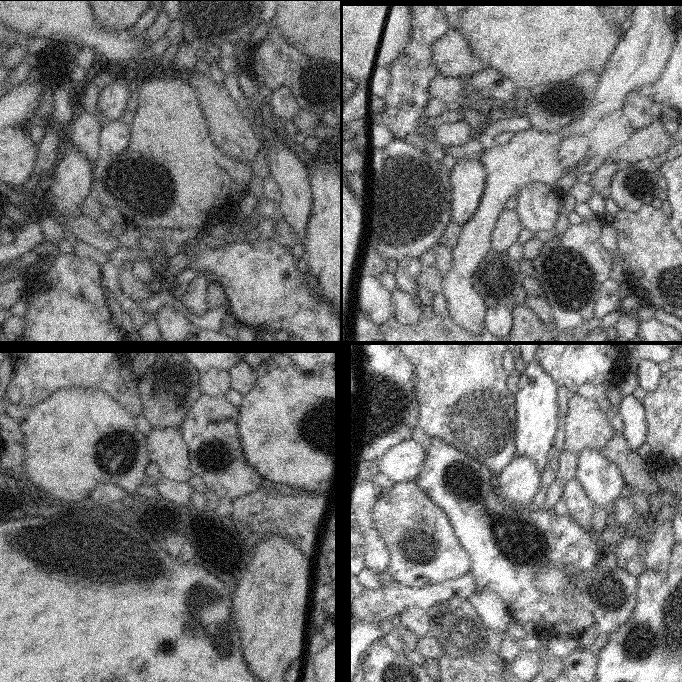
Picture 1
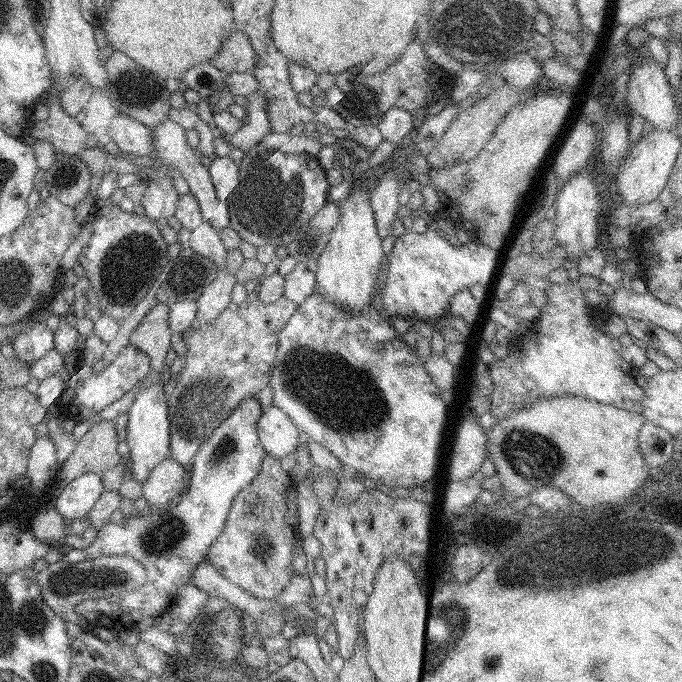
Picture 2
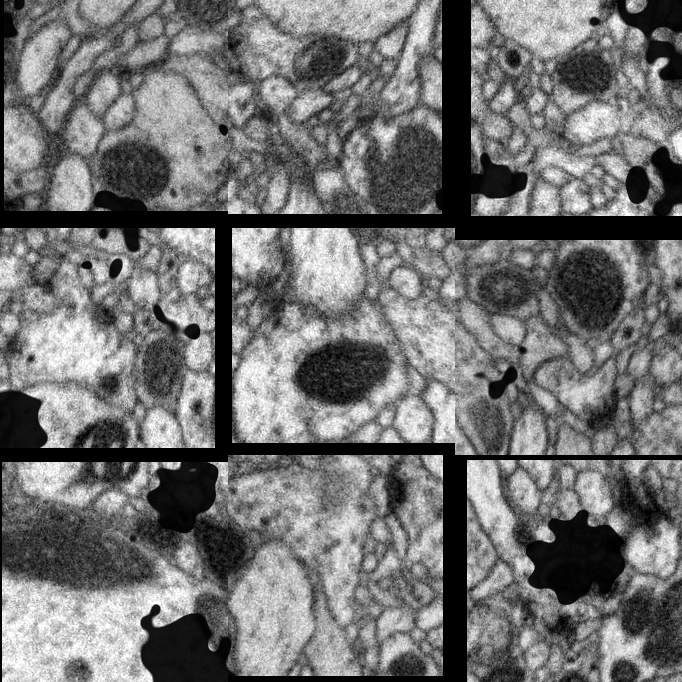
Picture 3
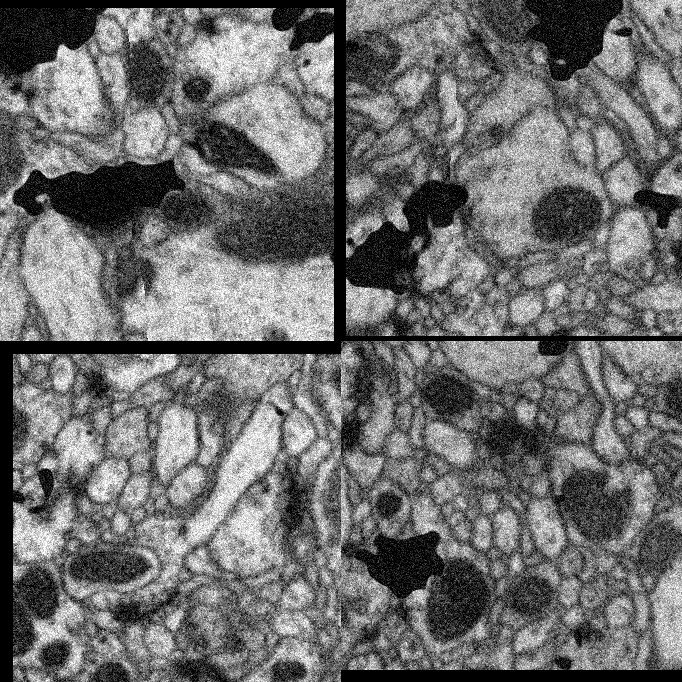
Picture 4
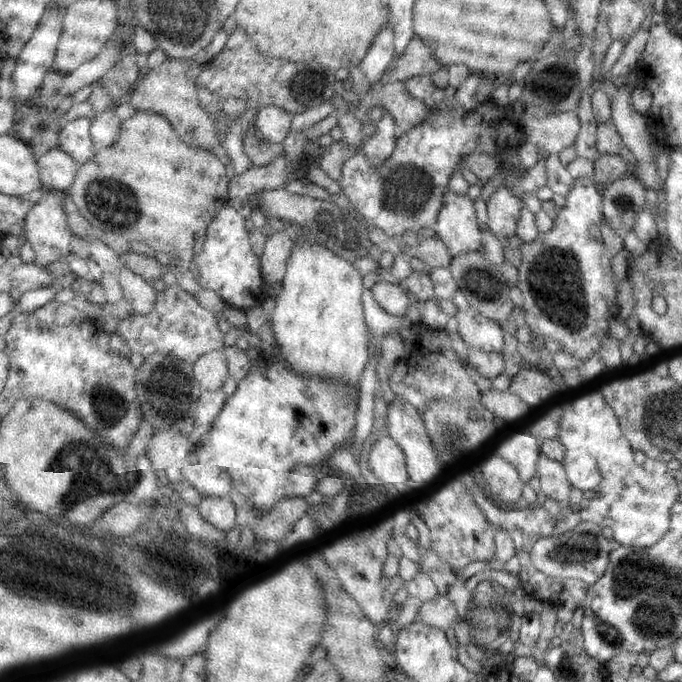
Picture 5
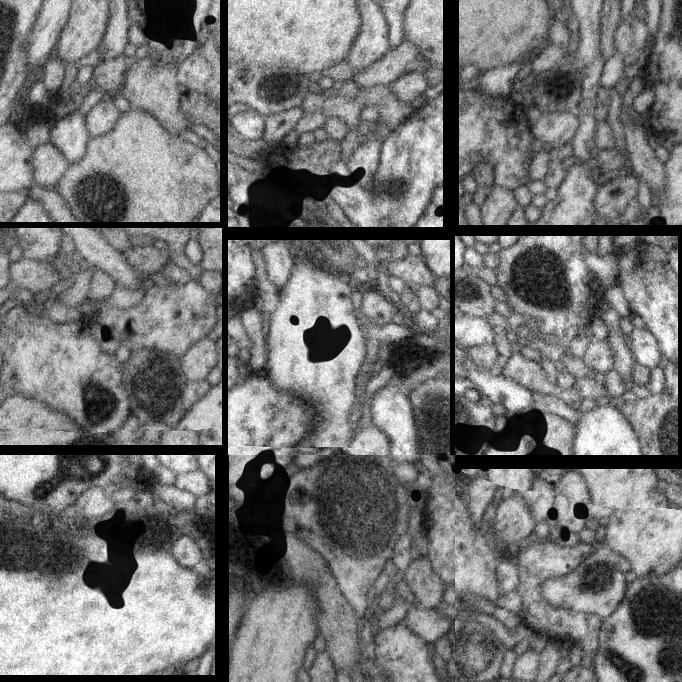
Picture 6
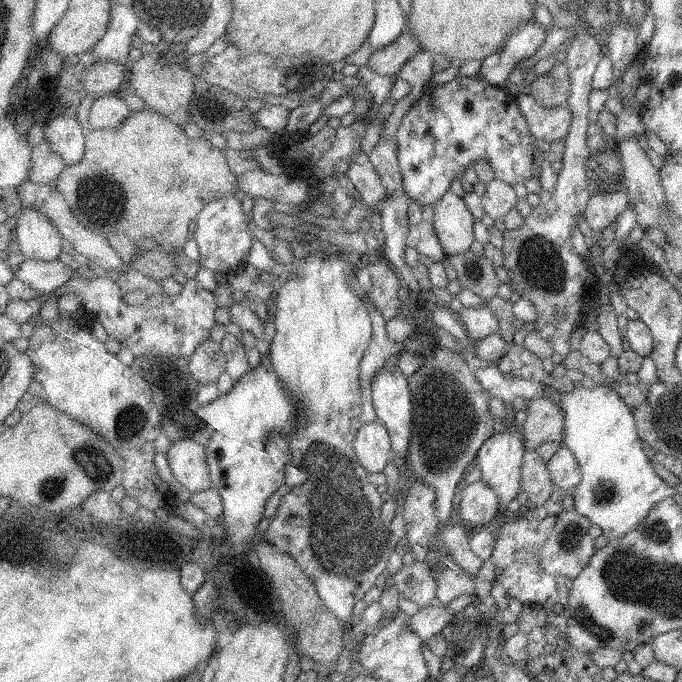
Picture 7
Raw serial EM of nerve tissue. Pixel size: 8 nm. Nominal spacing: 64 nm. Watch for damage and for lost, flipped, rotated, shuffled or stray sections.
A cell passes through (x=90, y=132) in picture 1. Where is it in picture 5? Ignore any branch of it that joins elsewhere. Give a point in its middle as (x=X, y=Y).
(x=59, y=169)

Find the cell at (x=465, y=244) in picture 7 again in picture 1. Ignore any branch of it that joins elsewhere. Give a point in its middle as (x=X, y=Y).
(x=468, y=178)

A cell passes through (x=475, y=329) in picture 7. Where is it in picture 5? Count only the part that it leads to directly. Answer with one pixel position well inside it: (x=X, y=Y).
(x=477, y=332)

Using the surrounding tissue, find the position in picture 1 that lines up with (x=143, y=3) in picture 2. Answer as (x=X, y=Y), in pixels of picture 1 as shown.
(x=557, y=13)

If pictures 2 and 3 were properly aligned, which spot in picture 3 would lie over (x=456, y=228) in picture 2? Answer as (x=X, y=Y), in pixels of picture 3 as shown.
(x=221, y=189)

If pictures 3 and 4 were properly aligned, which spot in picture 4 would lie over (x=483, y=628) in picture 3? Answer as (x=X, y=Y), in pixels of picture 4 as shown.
(x=222, y=617)

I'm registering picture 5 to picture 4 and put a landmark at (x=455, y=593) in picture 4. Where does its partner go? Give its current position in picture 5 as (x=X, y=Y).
(x=562, y=283)

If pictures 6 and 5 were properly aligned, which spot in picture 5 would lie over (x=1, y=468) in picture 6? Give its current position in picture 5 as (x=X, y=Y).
(x=19, y=479)

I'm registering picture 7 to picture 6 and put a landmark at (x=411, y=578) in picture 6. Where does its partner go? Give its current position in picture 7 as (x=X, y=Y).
(x=404, y=584)

